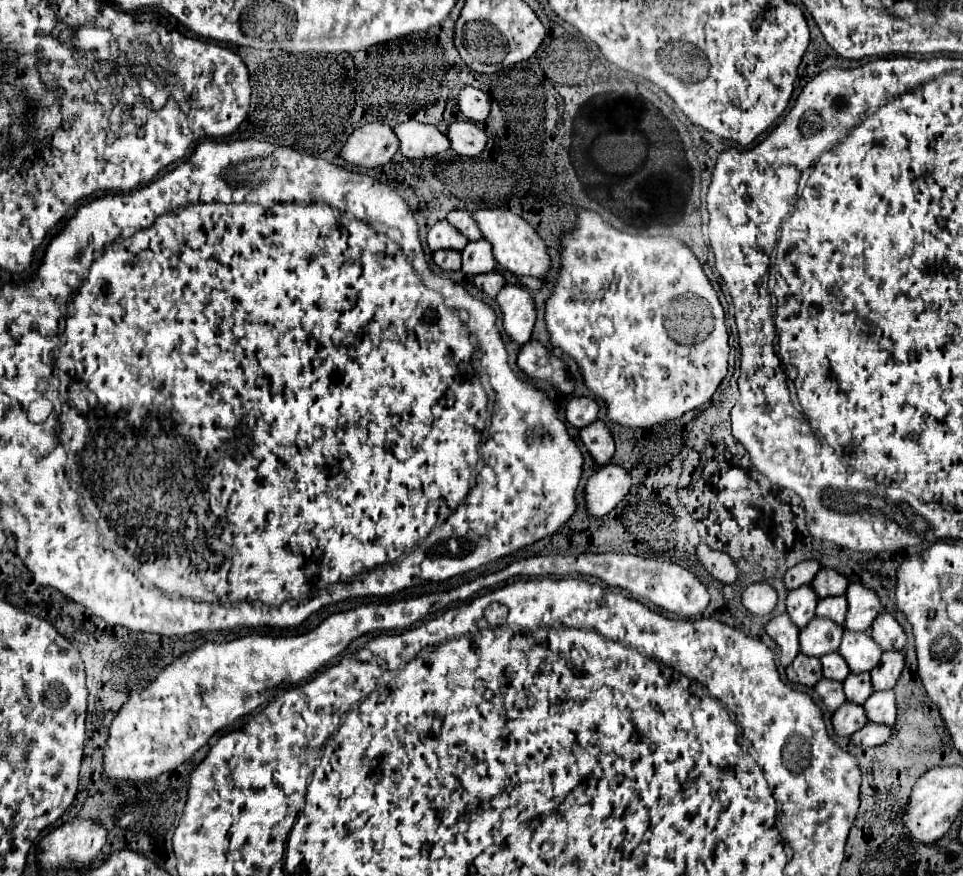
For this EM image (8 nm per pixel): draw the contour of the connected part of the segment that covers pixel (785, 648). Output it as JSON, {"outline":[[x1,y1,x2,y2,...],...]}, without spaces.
{"outline":[[782,613,768,621,766,633,780,647,780,663,784,667,790,665,790,661,794,661,794,657,800,653,798,651,798,627,790,621,786,613]]}

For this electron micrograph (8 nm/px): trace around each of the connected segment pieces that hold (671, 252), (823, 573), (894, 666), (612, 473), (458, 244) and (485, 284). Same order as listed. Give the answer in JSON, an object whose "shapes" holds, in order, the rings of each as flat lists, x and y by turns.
{"shapes":[[[574,207,574,213,576,213,576,225,570,233,562,235,560,271,558,271,558,279,554,283,552,295,546,299,546,329,550,333,550,343,554,347,560,347,566,355,570,355,576,361,576,365,580,367,580,373,584,377,584,385,588,387,590,393,596,393,596,397,606,403,606,417,618,425,626,425,632,429,648,429,662,421,678,419,684,413,694,411,700,405,704,405,706,401,710,401,710,397,714,395,714,391,718,389,722,379,726,377,730,349,728,349,728,333,726,333,726,325,724,325,722,305,718,301,714,287,708,281,698,257,690,251,690,247,686,243,682,243,676,237,630,235,630,233,622,233,622,231,610,227,610,223,606,223,596,211,590,211,586,207]],[[820,569,812,581,812,589,820,599,844,595,846,587,848,587,848,579,840,573,836,573,834,569]],[[896,651,882,653,878,667,874,667,874,671,870,671,874,691,892,689,900,677,902,667,904,667,904,655,902,653,896,653]],[[604,465,600,467,584,487,584,501,586,509,592,517,600,519,608,515,628,493,630,477,618,465]],[[440,221,436,223,430,231,428,231,428,247,430,251,438,251,438,249,454,249,454,251,462,251,466,247,466,237,462,237,452,225,448,225,448,221]],[[488,273,488,275,476,275,474,277,476,289,490,295,490,297,496,297,498,291,504,287,504,283,506,283,506,279,500,273]]]}

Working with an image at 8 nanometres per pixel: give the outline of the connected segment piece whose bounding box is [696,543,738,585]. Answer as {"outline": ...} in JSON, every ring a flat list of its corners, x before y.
{"outline":[[700,543,698,549,696,549,696,557,698,561,704,565,704,569,714,577,718,579,720,583,734,583,736,577,738,577,738,569,734,565,734,561,726,555,726,553,720,553,720,551,714,551,710,549,706,543]]}

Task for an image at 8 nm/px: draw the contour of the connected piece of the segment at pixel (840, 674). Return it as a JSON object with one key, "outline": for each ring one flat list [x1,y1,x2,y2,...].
{"outline":[[838,651,824,655,820,661,822,661,822,667,824,667,824,677,826,677,826,679,844,681,846,675,850,673,848,663,842,659,842,655,840,655]]}

